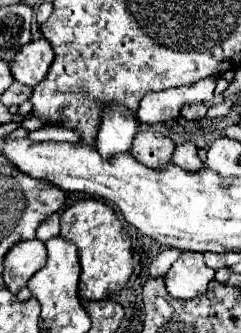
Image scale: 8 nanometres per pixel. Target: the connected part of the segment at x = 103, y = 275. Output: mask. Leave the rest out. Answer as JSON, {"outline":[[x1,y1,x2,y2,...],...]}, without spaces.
{"outline":[[84,198,68,206,60,216,60,236,78,248,82,266,80,296,84,300,102,300,122,290,132,274,132,242,124,232,126,226,118,220,114,208,96,198]]}

